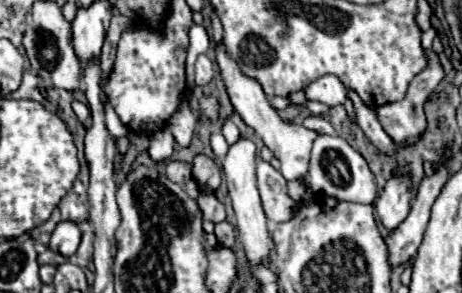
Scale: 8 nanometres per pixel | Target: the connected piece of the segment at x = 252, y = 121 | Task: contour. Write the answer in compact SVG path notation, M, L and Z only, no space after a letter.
M224 45L216 47L216 61L220 65L220 73L222 73L222 79L226 83L226 89L228 89L228 95L230 95L230 101L232 101L236 113L240 113L240 117L244 119L244 123L250 125L256 131L256 135L264 141L264 145L280 161L280 173L284 175L284 179L286 181L300 181L300 179L308 177L310 149L312 149L312 143L318 137L318 133L312 131L312 129L306 129L302 125L296 125L296 123L284 123L278 117L276 109L270 107L268 97L264 95L262 87L254 79L250 79L250 77L246 77L246 75L240 73L238 65L224 51Z

